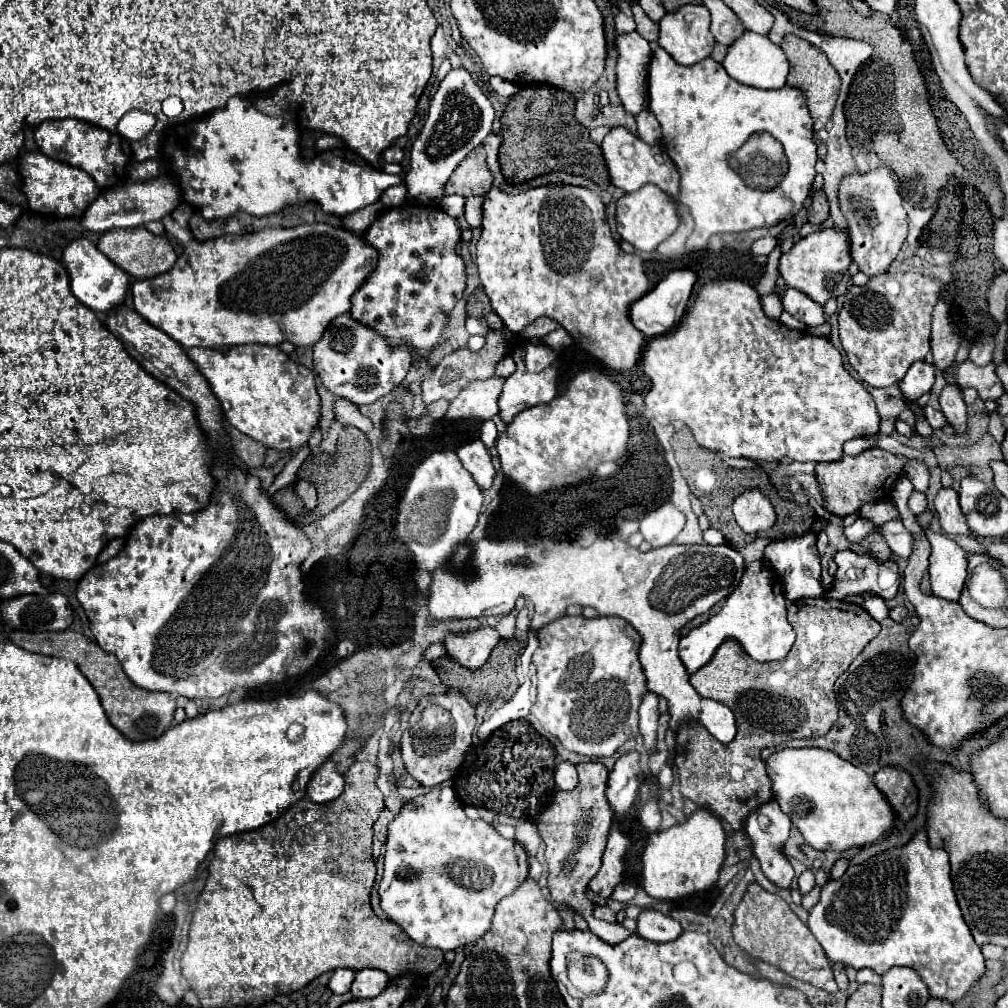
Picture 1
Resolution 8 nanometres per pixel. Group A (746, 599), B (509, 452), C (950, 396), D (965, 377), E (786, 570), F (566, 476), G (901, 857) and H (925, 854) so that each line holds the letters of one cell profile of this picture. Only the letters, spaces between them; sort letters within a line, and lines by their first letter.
A
B F
C
D
E
G H

